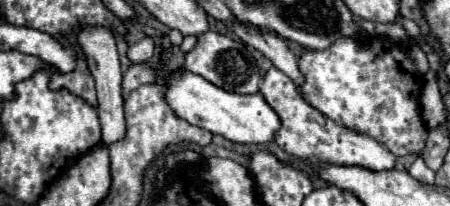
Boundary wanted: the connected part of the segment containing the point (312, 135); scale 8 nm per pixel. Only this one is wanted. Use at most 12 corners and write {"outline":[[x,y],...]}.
{"outline":[[272,67],[260,85],[276,143],[322,165],[394,169],[396,155],[340,127]]}

